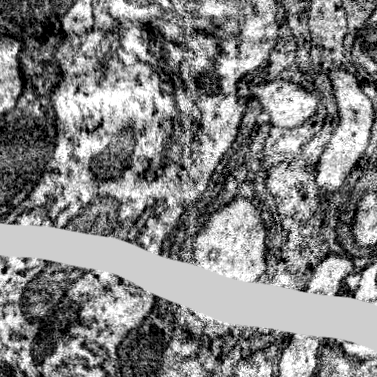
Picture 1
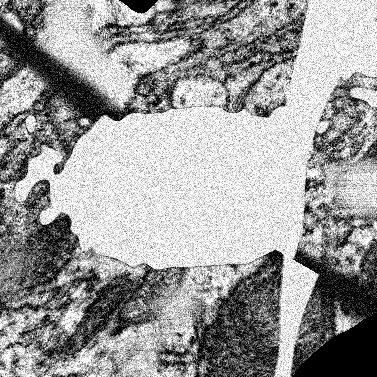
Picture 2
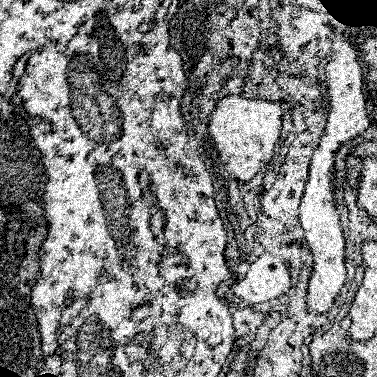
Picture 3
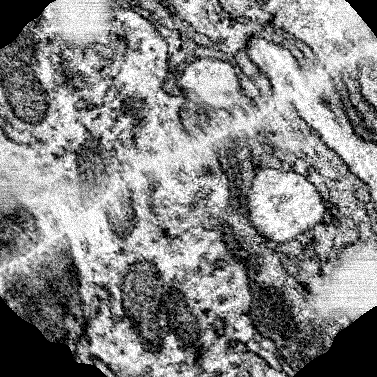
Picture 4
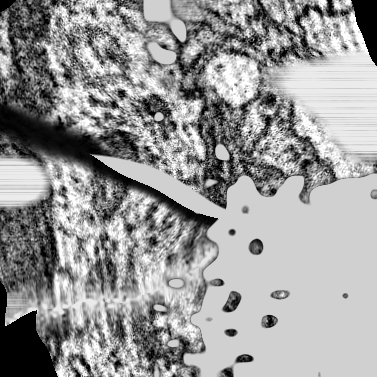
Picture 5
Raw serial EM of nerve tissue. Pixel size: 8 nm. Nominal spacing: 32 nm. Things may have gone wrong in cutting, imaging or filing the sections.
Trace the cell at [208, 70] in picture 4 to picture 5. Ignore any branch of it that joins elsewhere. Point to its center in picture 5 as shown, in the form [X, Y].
[236, 77]

